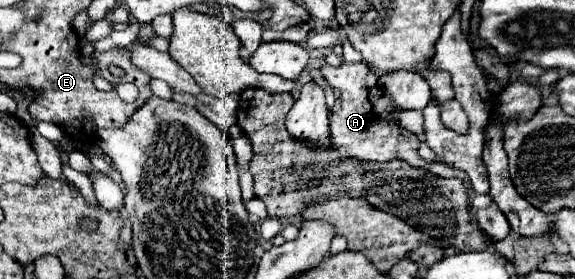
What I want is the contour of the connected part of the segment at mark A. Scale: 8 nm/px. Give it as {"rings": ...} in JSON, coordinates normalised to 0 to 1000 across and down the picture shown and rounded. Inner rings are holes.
{"rings":[[[598,226],[595,240],[563,233],[563,276],[577,319],[591,326],[591,348],[584,355],[584,376],[577,391],[577,520],[588,527],[595,570],[619,563],[630,577],[668,584],[685,563],[696,563],[710,577],[713,591],[734,599],[765,634],[800,634],[810,656],[810,670],[821,677],[814,656],[814,634],[803,613],[786,613],[786,599],[772,599],[769,584],[744,584],[727,563],[723,548],[727,491],[717,470],[692,455],[692,441],[678,419],[678,391],[689,376],[678,355],[678,341],[664,333],[664,319],[654,297],[654,269],[643,262],[637,226]]]}

